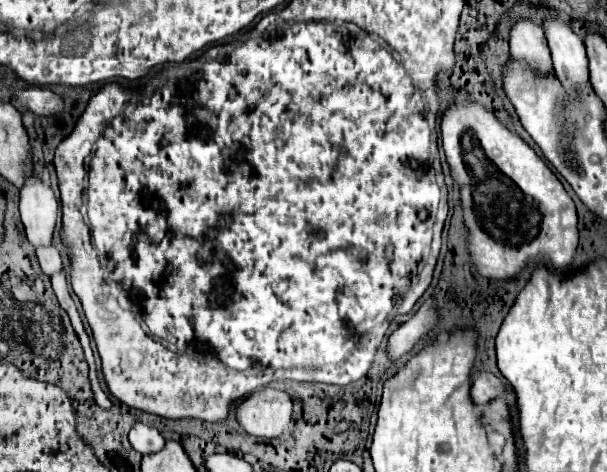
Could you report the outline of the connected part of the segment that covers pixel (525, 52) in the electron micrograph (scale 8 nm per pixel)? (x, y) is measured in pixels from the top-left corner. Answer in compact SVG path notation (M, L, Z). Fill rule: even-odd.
M516 18L510 26L510 54L514 58L526 60L526 64L536 70L542 78L552 72L552 60L548 52L548 44L544 40L544 30L540 24L530 18Z

